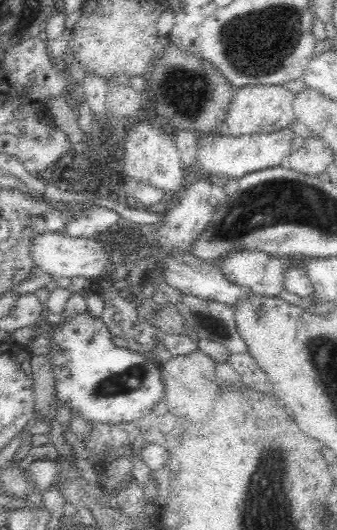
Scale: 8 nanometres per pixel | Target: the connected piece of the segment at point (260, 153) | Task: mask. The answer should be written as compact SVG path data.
M290 126L271 133L254 133L237 137L226 132L200 135L195 171L191 173L191 177L228 176L229 179L240 179L245 174L254 171L277 167L285 157L293 153L291 146L296 136Z

